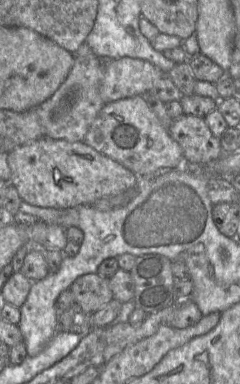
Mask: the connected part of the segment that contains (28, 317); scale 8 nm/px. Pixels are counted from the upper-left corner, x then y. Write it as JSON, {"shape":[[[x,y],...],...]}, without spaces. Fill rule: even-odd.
{"shape":[[[63,255],[63,261],[58,271],[50,272],[44,279],[34,281],[25,303],[20,307],[21,318],[18,327],[23,335],[23,342],[29,357],[38,355],[58,331],[56,301],[60,294],[70,289],[74,281],[79,278],[77,275],[73,279],[72,275],[65,275],[64,266],[68,261],[74,261],[74,257],[64,257]]]}

